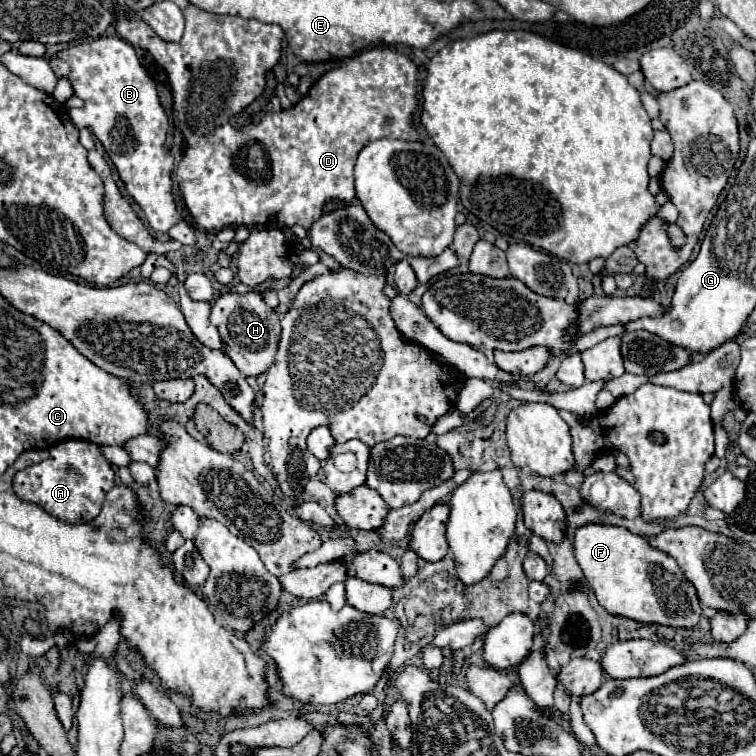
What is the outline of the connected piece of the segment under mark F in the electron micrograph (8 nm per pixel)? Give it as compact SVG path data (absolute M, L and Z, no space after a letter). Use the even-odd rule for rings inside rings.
M584 525L576 531L574 555L598 603L610 615L676 629L696 627L702 607L694 585L684 577L670 555L650 547L644 537L634 535L624 527Z

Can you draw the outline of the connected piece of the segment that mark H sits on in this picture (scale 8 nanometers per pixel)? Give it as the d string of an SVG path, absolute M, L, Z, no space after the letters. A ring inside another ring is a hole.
M224 293L212 303L210 321L216 325L222 341L224 353L234 361L242 375L266 373L274 363L274 355L278 349L280 337L280 317L278 313L268 307L260 293Z

